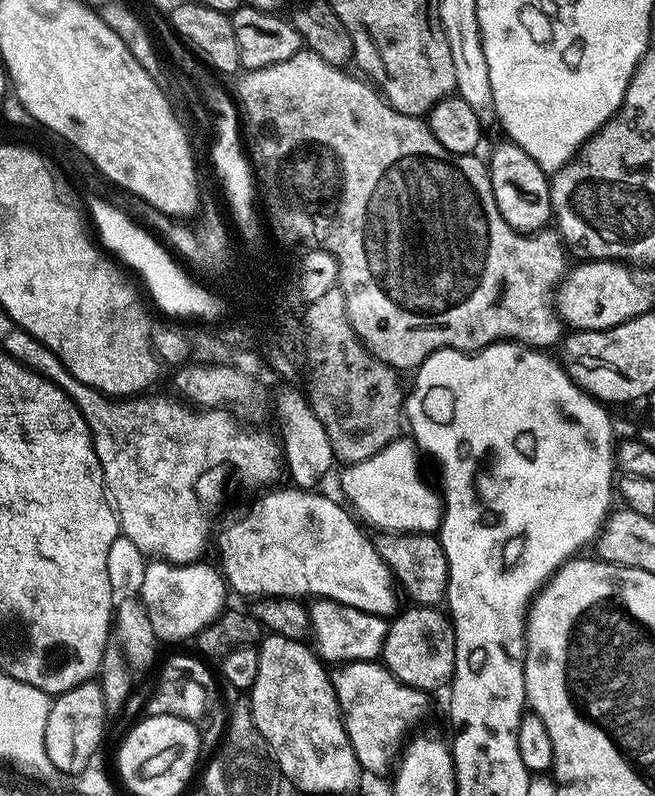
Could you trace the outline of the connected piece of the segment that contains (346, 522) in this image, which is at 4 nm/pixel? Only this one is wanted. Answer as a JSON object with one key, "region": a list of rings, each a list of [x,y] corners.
{"region":[[[287,486],[281,492],[272,492],[276,490],[268,490],[263,493],[264,496],[237,524],[232,524],[220,536],[220,564],[222,575],[226,581],[227,587],[232,588],[240,596],[252,596],[251,598],[259,598],[261,596],[274,597],[295,597],[295,598],[319,598],[321,600],[336,600],[339,604],[345,604],[351,608],[357,608],[363,612],[369,612],[375,616],[383,616],[392,618],[397,615],[396,608],[396,592],[398,596],[398,585],[392,575],[392,571],[386,566],[384,559],[378,554],[373,537],[367,536],[363,532],[365,529],[358,523],[357,517],[343,503],[335,504],[328,496],[319,496],[319,491],[305,490],[295,486]]]}

